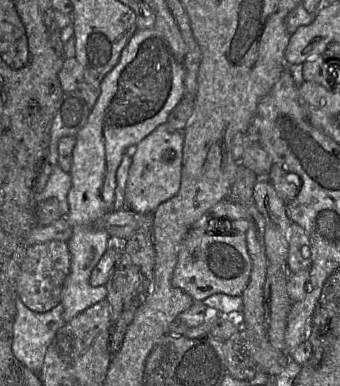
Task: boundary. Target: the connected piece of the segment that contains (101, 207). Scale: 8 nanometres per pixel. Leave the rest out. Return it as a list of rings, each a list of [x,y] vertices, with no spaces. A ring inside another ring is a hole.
[[[153,27],[135,31],[118,63],[101,81],[100,95],[85,125],[77,133],[72,151],[72,186],[67,194],[69,212],[66,216],[72,225],[72,234],[67,240],[71,263],[60,301],[65,323],[106,299],[105,285],[93,287],[89,278],[112,239],[107,232],[95,229],[93,224],[105,213],[112,212],[115,174],[123,154],[156,127],[166,123],[172,109],[185,96],[184,74],[184,62],[182,64],[174,58],[164,35]]]

